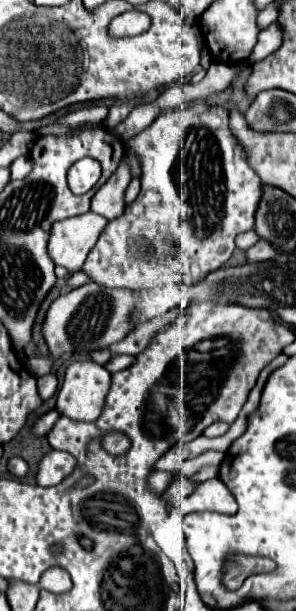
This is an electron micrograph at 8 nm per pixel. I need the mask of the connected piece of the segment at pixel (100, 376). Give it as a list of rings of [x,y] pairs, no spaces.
[[[92,360],[74,362],[66,370],[64,384],[58,392],[56,410],[72,420],[94,422],[104,410],[110,384],[110,372],[104,366]]]

